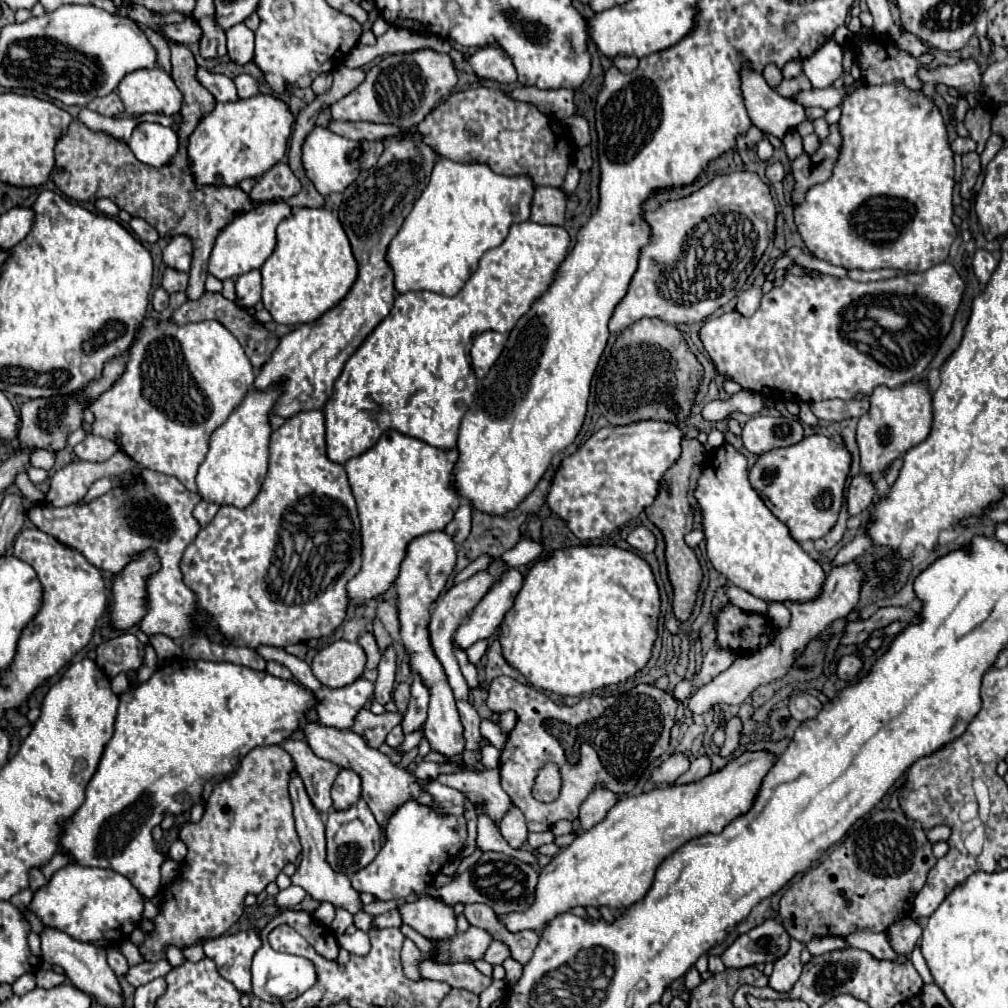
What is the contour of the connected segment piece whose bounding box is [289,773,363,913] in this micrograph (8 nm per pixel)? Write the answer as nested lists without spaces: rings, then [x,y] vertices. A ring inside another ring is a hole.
[[[297,773],[291,775],[291,785],[289,785],[289,793],[291,793],[291,801],[293,801],[293,809],[295,809],[295,825],[297,825],[297,833],[303,845],[301,851],[301,863],[295,871],[295,875],[291,875],[291,883],[303,887],[311,897],[315,897],[317,901],[329,901],[335,907],[343,907],[349,913],[357,913],[363,909],[361,901],[359,901],[359,893],[351,887],[349,877],[343,873],[335,873],[329,863],[325,861],[325,825],[319,817],[319,811],[313,807],[305,785],[301,781],[301,777]]]

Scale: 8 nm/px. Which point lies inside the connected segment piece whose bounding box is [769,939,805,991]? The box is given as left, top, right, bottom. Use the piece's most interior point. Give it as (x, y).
(787, 969)

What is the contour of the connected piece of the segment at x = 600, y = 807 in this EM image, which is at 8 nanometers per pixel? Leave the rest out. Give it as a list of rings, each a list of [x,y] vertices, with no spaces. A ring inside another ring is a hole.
[[[597,787],[583,803],[579,809],[579,823],[581,829],[587,831],[591,827],[595,827],[597,823],[601,823],[607,815],[607,811],[617,803],[617,795],[611,793],[609,789],[601,789]]]

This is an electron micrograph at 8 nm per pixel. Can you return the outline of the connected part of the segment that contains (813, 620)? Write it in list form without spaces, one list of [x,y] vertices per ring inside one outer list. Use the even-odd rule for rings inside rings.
[[[847,563],[843,567],[835,567],[825,583],[823,589],[819,593],[817,599],[807,601],[807,603],[795,603],[795,601],[783,601],[783,605],[791,611],[791,625],[783,631],[775,633],[775,639],[771,645],[767,645],[765,649],[757,651],[751,657],[737,657],[733,661],[733,665],[729,669],[725,669],[723,673],[719,673],[711,683],[699,687],[687,701],[687,709],[693,715],[701,715],[707,713],[709,709],[713,709],[715,705],[727,703],[727,705],[741,705],[759,685],[771,683],[779,677],[783,677],[795,663],[797,655],[803,653],[805,645],[817,637],[821,631],[825,631],[833,621],[843,619],[851,613],[851,609],[857,605],[859,601],[859,585],[863,581],[863,573],[859,571],[857,563]]]

